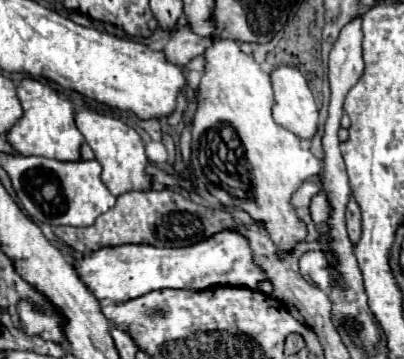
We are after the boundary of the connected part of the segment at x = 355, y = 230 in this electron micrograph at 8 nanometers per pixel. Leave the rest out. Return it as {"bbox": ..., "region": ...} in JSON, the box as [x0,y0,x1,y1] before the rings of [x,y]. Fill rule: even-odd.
{"bbox":[346,198,360,244],"region":[[[350,198],[348,208],[346,208],[346,226],[348,226],[350,242],[358,244],[358,240],[360,240],[360,208],[354,202],[354,198]]]}

